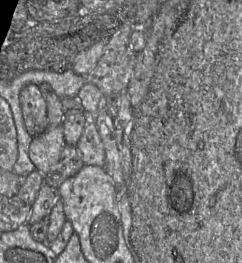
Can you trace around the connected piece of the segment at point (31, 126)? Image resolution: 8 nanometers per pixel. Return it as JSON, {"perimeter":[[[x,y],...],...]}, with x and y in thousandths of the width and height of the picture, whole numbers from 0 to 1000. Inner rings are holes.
{"perimeter":[[[120,319],[79,357],[83,407],[112,506],[136,525],[178,510],[202,483],[194,403],[161,327]]]}

